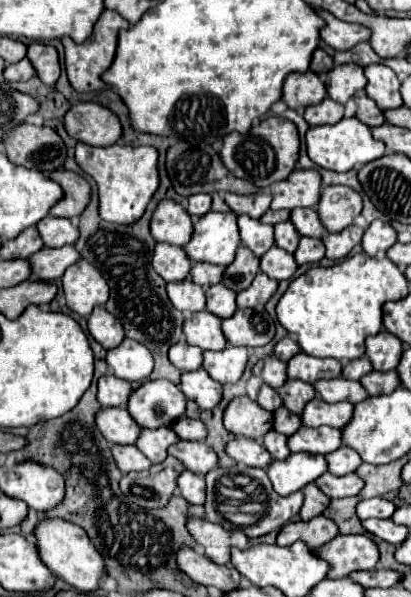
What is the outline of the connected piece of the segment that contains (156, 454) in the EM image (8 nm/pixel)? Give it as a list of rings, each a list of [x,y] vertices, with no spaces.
[[[143,427],[135,445],[147,459],[151,459],[151,463],[163,463],[167,457],[167,447],[177,441],[179,437],[169,427],[159,427],[159,429]]]

